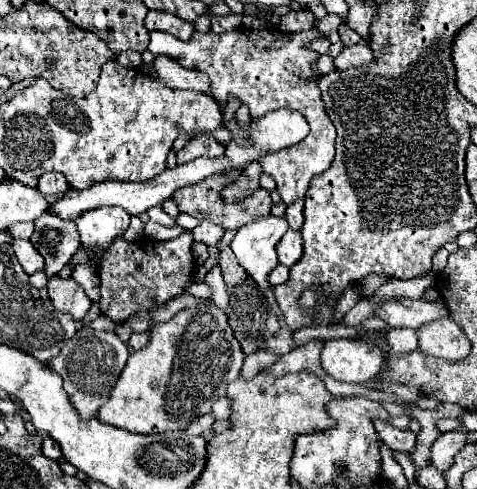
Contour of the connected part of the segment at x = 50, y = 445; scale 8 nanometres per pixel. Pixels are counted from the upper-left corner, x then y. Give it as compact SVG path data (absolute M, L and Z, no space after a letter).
M49 436L43 440L43 454L45 454L47 458L51 458L51 460L59 460L59 458L63 456L61 446L59 446L53 438L49 438Z

